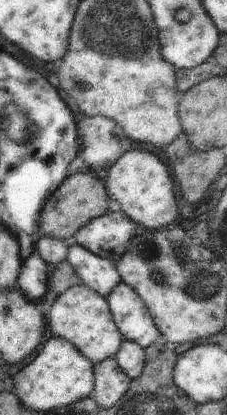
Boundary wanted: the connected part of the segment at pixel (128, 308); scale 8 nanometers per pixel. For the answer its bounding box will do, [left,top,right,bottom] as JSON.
[106,281,161,349]

